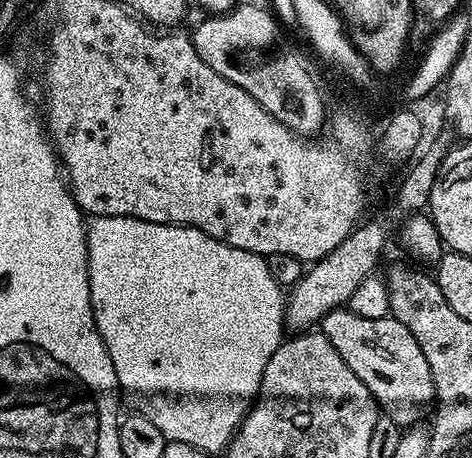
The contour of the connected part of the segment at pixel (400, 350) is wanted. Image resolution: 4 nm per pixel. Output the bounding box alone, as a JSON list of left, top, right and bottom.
[321,308,435,428]

